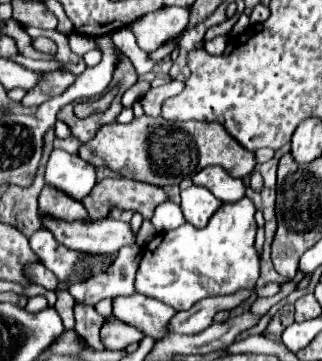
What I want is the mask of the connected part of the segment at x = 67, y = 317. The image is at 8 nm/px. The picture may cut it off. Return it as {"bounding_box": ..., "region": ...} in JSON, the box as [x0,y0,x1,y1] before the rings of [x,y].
{"bounding_box":[56,288,74,330],"region":[[[60,288],[58,292],[56,292],[56,296],[58,296],[58,302],[56,302],[56,312],[60,314],[60,318],[62,318],[62,322],[64,322],[64,328],[66,330],[72,330],[74,328],[74,314],[72,314],[72,306],[74,306],[74,298],[70,296],[70,292],[68,290],[64,290],[64,288]]]}

